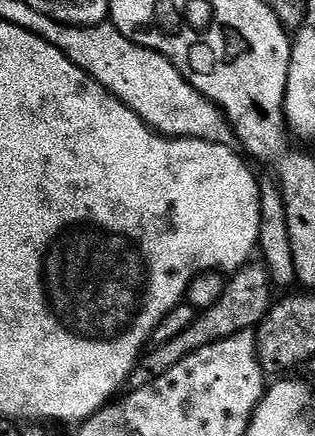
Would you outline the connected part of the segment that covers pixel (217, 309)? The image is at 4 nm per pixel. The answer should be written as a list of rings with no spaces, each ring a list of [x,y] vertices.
[[[259,261],[246,263],[228,279],[231,280],[228,281],[227,288],[220,293],[219,300],[204,315],[197,316],[184,331],[177,332],[172,339],[165,340],[160,347],[152,346],[140,358],[135,365],[135,370],[131,373],[130,390],[136,391],[149,385],[157,375],[173,369],[173,365],[177,365],[177,361],[189,357],[189,353],[193,353],[205,345],[213,345],[225,337],[233,337],[233,333],[258,328],[259,324],[263,322],[263,318],[271,312],[273,306],[273,298],[271,299],[273,284],[266,266]]]

